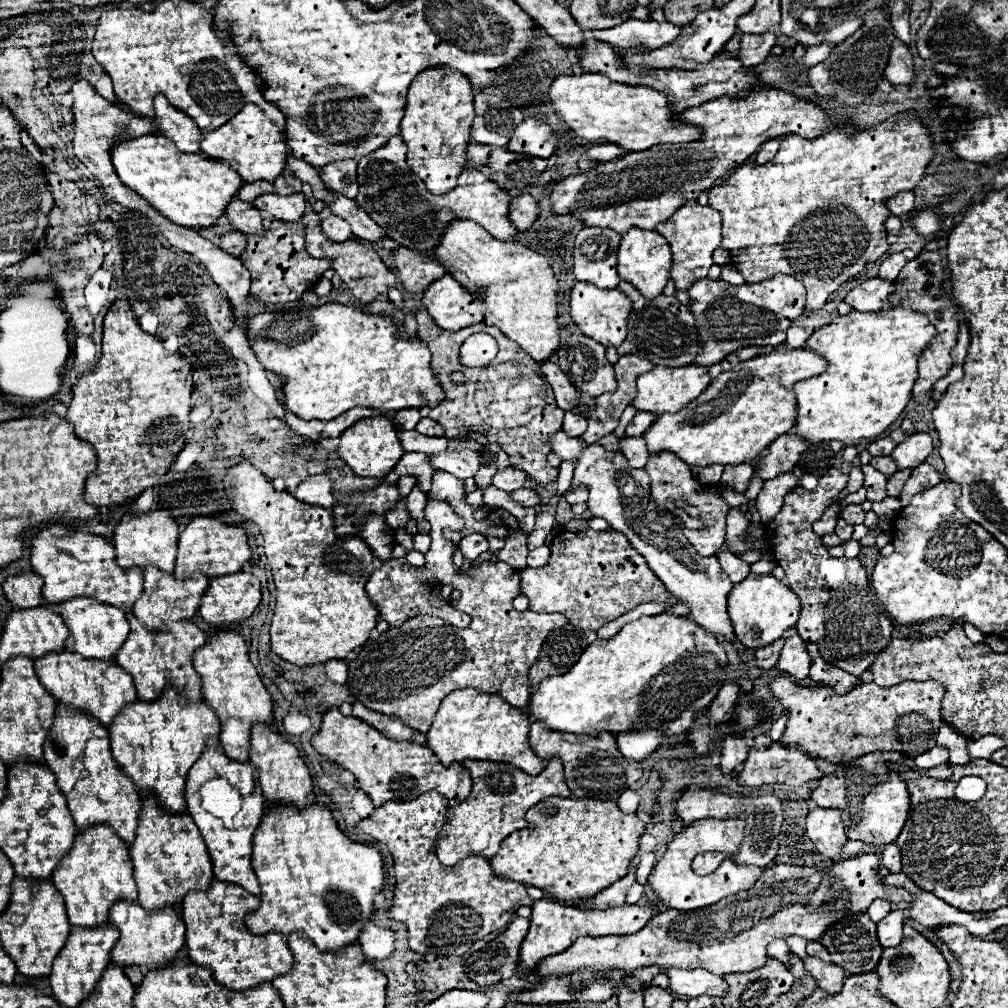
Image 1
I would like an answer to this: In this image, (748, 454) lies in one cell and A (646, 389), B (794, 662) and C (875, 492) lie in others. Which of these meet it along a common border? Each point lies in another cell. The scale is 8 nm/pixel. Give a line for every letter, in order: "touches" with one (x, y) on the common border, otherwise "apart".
A: touches (687, 403)
B: apart
C: apart

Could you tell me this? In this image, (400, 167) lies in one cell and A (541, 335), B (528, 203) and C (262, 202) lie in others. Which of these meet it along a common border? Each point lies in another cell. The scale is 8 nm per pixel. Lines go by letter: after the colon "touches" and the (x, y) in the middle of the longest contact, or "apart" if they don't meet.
A: touches (476, 223)
B: touches (509, 219)
C: apart

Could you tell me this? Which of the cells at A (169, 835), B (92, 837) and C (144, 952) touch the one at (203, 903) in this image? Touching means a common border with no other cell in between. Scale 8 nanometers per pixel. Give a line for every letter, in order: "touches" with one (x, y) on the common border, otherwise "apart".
A: touches (197, 890)
B: apart
C: touches (185, 929)

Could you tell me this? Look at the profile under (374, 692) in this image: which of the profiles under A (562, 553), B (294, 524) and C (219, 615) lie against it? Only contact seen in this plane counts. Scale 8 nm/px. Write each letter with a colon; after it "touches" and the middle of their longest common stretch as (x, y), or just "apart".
A: touches (550, 613)
B: touches (361, 645)
C: apart

